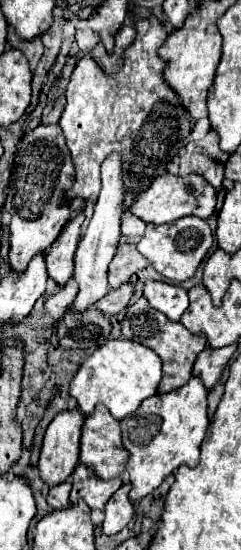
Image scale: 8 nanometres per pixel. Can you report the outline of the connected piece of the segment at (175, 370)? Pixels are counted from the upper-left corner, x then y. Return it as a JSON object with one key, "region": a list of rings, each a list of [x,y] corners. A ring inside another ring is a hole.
{"region":[[[140,297],[132,305],[128,305],[126,317],[122,321],[122,335],[130,341],[136,341],[136,343],[150,347],[152,351],[156,351],[160,355],[160,359],[162,359],[162,379],[160,379],[160,385],[158,385],[158,393],[168,393],[168,391],[174,391],[174,389],[182,387],[184,383],[188,383],[190,377],[192,377],[192,365],[194,365],[198,353],[208,343],[204,339],[204,335],[194,335],[182,323],[168,321],[168,317],[164,317],[164,313],[152,309],[144,297]]]}

